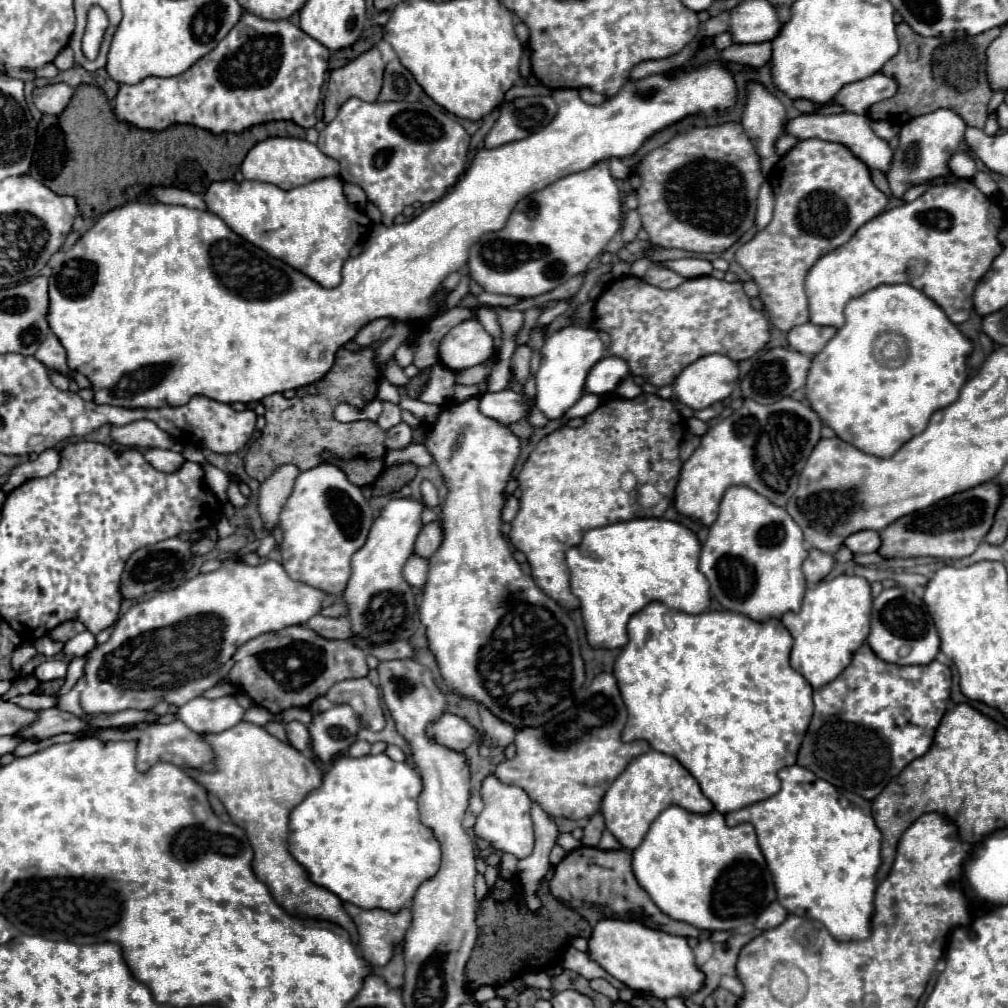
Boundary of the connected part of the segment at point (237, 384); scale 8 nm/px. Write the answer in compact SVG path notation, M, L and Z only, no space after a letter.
M710 63L710 65L698 67L698 69L692 67L686 71L678 71L674 79L668 79L666 75L650 75L650 77L640 79L640 81L628 81L622 87L622 91L618 91L612 99L608 99L604 105L598 105L598 107L584 103L576 89L556 89L556 91L552 91L552 97L558 103L558 115L542 131L538 131L538 133L534 133L518 143L506 143L506 147L480 149L474 155L474 161L468 167L468 171L454 185L456 189L446 193L440 201L430 205L426 211L422 211L418 217L414 217L408 223L394 225L394 227L376 225L370 239L364 245L364 251L358 257L350 257L344 263L342 283L338 287L332 287L332 289L318 285L314 279L306 277L304 273L296 271L294 267L286 265L284 261L266 255L262 249L254 247L252 243L248 243L246 239L236 235L218 215L214 215L210 211L200 211L200 209L190 209L190 207L180 207L180 205L166 205L166 203L142 203L142 201L132 201L132 203L126 203L124 207L108 211L74 243L74 247L70 251L64 253L62 267L56 271L56 281L54 281L54 277L50 277L50 287L48 287L50 305L48 305L46 319L50 323L52 333L60 339L62 347L68 353L68 367L90 379L94 403L116 405L116 407L124 407L124 409L158 409L158 407L166 407L166 405L178 407L178 405L186 405L194 395L204 395L204 397L220 401L220 403L236 403L236 401L250 403L250 401L262 401L264 397L268 397L272 393L284 393L288 389L312 385L312 383L320 381L332 369L336 351L344 343L354 339L354 335L370 321L380 319L380 317L394 317L398 321L410 321L410 323L420 323L420 325L428 323L434 317L434 309L432 309L430 299L432 299L436 287L442 283L442 279L446 275L450 275L466 265L468 249L472 247L472 243L476 243L484 233L500 231L504 227L510 211L514 209L514 205L520 199L524 199L532 191L540 191L542 187L548 187L550 183L554 183L566 175L584 171L602 159L610 159L610 157L624 159L624 157L634 155L638 151L638 147L652 133L680 121L686 115L696 115L696 113L720 115L720 113L732 109L736 103L736 83L734 83L732 75L726 73L722 63Z

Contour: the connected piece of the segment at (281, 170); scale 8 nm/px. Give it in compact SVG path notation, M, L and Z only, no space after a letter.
M270 137L250 149L242 163L242 175L248 181L260 181L276 185L284 191L324 179L324 177L340 177L340 163L326 157L316 145L308 143L306 139L292 139L292 137Z

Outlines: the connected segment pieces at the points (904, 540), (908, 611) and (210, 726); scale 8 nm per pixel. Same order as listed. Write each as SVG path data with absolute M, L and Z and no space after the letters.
M988 481L968 491L956 493L936 505L904 515L880 531L878 555L884 559L910 559L910 557L936 557L936 559L962 559L976 551L994 521L994 511L1002 499L996 483Z
M892 587L892 589L884 589L874 599L868 645L886 663L926 665L926 663L934 661L934 657L940 649L940 639L938 639L936 627L930 619L926 603L906 589Z
M228 695L220 699L204 699L196 697L182 705L178 713L166 713L160 717L160 721L172 721L172 719L182 719L192 731L200 735L212 735L212 733L222 733L236 723L242 721L244 709L238 705L238 701Z

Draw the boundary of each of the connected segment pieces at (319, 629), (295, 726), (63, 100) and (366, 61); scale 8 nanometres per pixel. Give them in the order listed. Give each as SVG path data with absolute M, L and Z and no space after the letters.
M314 615L304 625L314 629L324 639L352 639L350 623L348 623L348 619L342 619L342 617L332 619L332 617Z
M292 721L286 725L286 735L288 735L288 743L298 751L304 751L310 745L308 729L298 721Z
M54 83L40 89L34 89L34 105L46 115L60 115L70 103L74 89L66 83Z
M374 47L362 53L358 59L348 65L334 69L328 81L328 95L324 99L324 121L330 123L338 113L338 107L350 99L358 97L362 101L376 101L378 91L382 87L382 71L384 61L380 51Z

